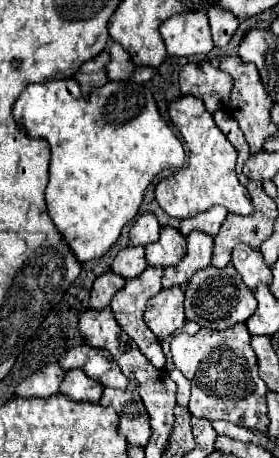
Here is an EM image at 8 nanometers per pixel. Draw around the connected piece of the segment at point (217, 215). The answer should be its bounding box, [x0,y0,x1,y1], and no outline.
[181,208,227,236]

